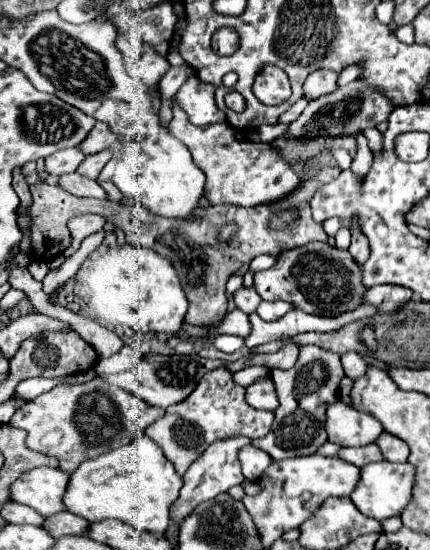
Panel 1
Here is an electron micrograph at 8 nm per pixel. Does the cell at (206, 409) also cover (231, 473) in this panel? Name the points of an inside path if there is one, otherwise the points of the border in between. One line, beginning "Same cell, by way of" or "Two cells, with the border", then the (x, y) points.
Two cells, with the border (183, 475), (189, 470), (194, 460), (197, 460), (209, 445), (223, 439), (232, 439), (238, 436), (248, 437), (252, 440)

